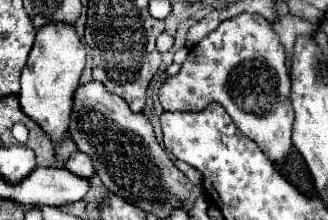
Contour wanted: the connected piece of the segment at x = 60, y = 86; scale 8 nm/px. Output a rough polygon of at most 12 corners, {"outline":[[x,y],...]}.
{"outline":[[71,24],[37,30],[21,110],[55,146],[71,136],[85,48]]}

